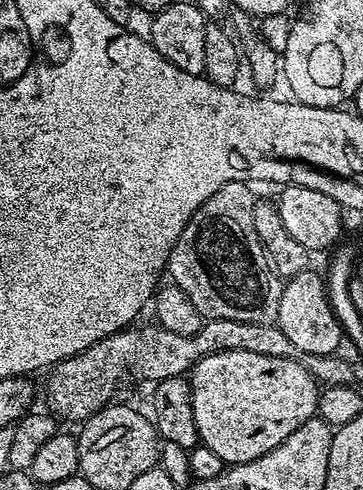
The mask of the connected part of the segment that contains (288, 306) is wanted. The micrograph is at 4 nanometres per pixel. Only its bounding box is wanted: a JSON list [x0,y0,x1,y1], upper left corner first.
[275,268,342,357]

